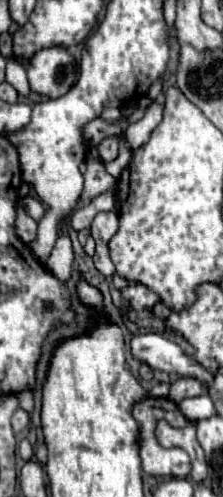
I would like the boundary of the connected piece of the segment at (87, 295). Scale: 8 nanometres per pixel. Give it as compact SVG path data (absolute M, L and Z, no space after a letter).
M80 282L78 294L80 294L80 300L84 304L88 304L88 306L96 306L96 308L102 306L102 294L96 288L92 288L90 284L86 284L86 282Z

